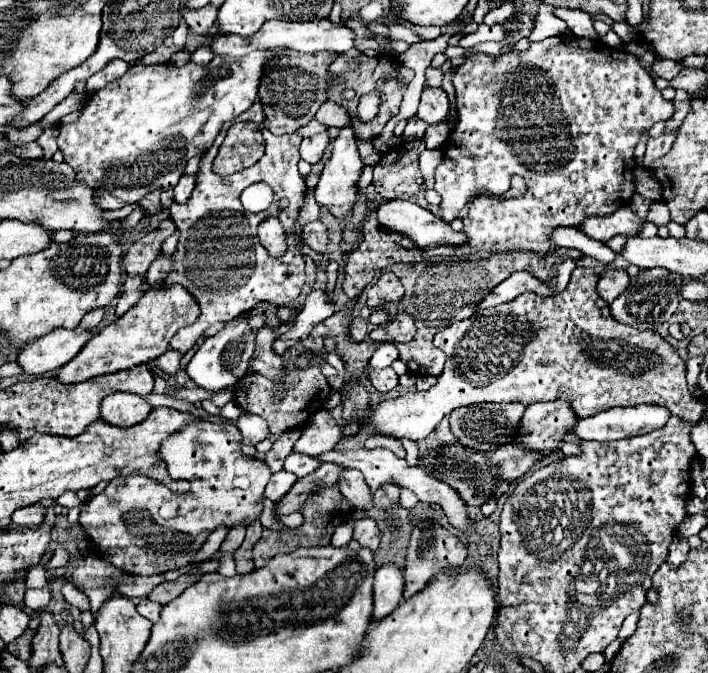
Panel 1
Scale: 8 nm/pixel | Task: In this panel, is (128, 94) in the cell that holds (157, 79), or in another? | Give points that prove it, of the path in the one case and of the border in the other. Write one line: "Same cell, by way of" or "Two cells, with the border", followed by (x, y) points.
Same cell, by way of (144, 78)

